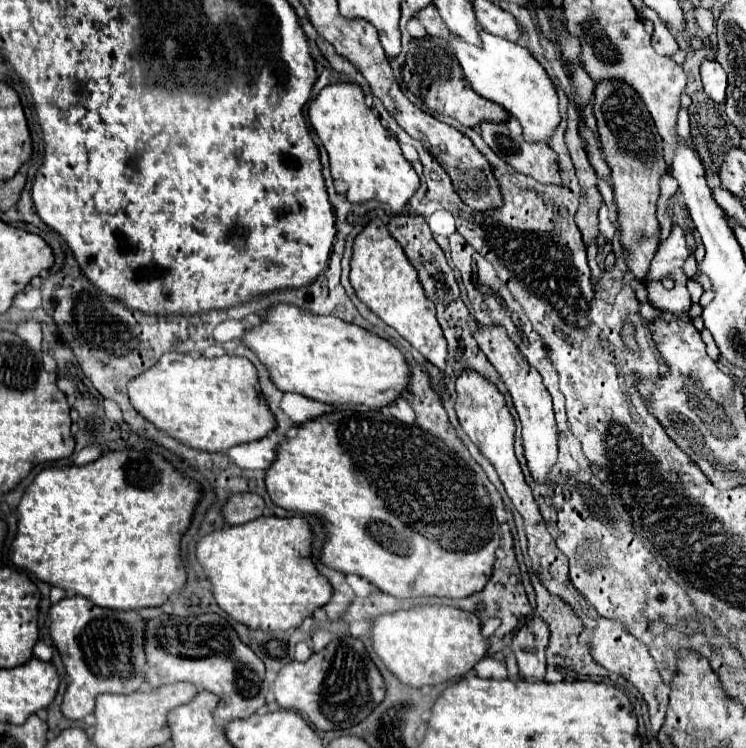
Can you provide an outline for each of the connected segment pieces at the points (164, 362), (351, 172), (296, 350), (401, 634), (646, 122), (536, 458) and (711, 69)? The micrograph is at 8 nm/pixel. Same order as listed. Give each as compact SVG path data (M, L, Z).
M163 354L161 360L131 380L129 400L137 412L169 436L205 452L225 452L233 446L265 438L275 426L265 400L261 402L255 366L241 356L205 358L193 354Z
M337 82L325 86L309 104L307 114L329 154L333 178L341 178L347 184L347 200L367 202L375 198L383 204L389 204L395 214L403 212L409 198L419 188L419 176L403 158L397 138L383 128L379 118L365 104L361 86L355 82Z
M277 304L269 308L263 318L265 322L261 326L251 326L245 332L243 344L253 350L257 358L269 368L271 380L283 392L295 392L325 404L365 404L371 408L385 408L401 398L409 388L411 368L405 362L403 354L387 340L363 330L357 324L343 322L335 316L317 316L311 312L303 312L301 308L293 308L289 304Z
M417 606L383 614L373 622L373 646L385 666L413 688L435 686L469 672L487 656L489 640L481 634L481 620L473 612L453 606Z
M601 80L595 86L593 112L597 118L597 132L603 142L603 156L611 168L613 194L617 204L617 220L621 230L621 242L627 248L627 268L639 282L645 282L647 268L659 246L659 222L657 222L657 198L659 180L667 172L663 160L663 140L655 128L655 122L639 98L639 94L623 80Z
M495 324L491 328L475 328L473 338L477 340L479 348L485 352L489 362L497 368L497 372L501 374L501 380L505 382L505 386L513 398L513 404L517 408L521 428L523 428L523 448L525 448L525 458L527 458L529 470L535 476L535 480L543 482L547 478L547 472L555 464L555 456L557 456L557 424L553 418L551 394L543 386L539 372L533 366L529 366L527 358L521 354L521 350L515 346L515 342L507 336L503 326Z
M705 60L701 64L701 80L703 80L703 90L711 100L715 100L715 102L725 100L727 76L725 76L725 70L721 68L719 62Z

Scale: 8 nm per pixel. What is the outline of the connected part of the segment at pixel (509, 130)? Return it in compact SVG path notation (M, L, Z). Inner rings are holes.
M509 118L507 122L503 124L491 124L491 122L483 122L479 126L481 130L481 138L489 144L489 148L493 148L497 152L497 156L501 156L511 168L515 168L517 172L521 174L527 174L531 178L535 178L537 182L541 184L555 184L555 186L561 186L561 168L557 164L557 154L547 146L547 144L527 144L523 140L523 134L521 134L521 128L519 128L519 122L515 118Z

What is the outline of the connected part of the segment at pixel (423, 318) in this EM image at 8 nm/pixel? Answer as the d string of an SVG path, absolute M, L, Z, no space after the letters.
M375 218L371 220L355 238L353 242L353 256L351 256L351 272L349 272L351 286L355 288L359 300L375 312L381 320L385 320L391 328L395 328L405 340L413 344L429 362L437 368L445 370L447 360L447 342L443 338L441 326L435 318L435 306L425 296L425 290L417 278L415 268L407 260L399 242L389 234L387 226Z

